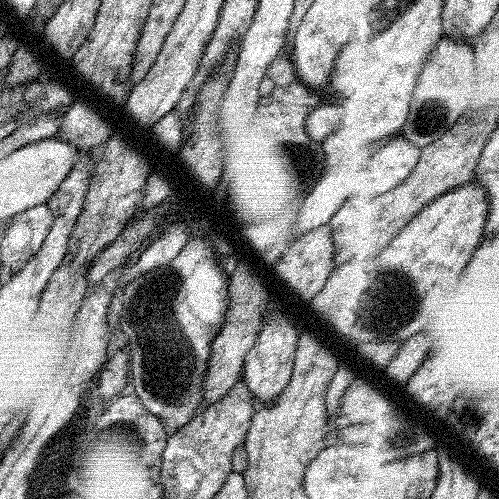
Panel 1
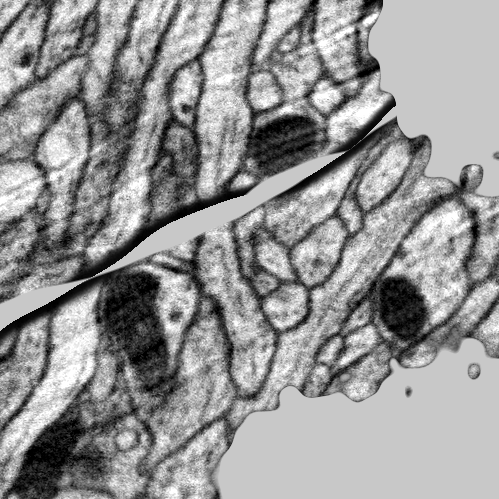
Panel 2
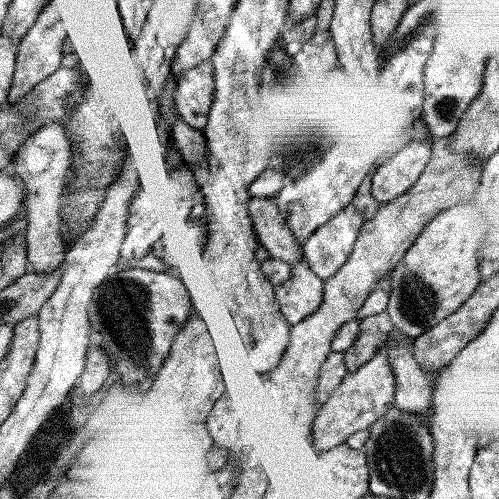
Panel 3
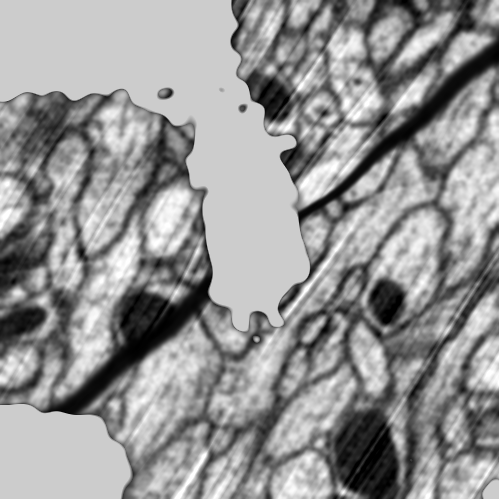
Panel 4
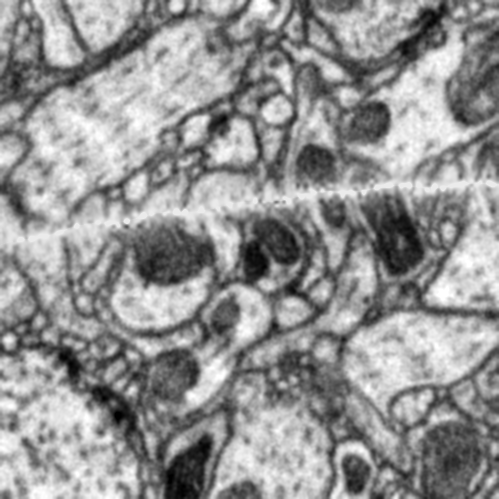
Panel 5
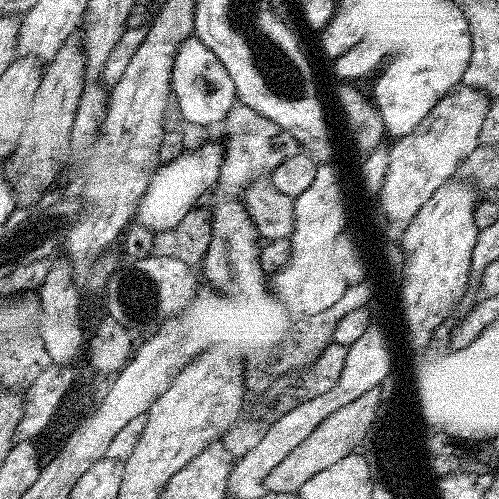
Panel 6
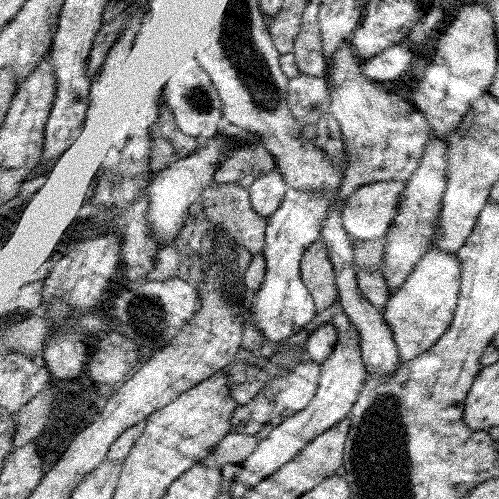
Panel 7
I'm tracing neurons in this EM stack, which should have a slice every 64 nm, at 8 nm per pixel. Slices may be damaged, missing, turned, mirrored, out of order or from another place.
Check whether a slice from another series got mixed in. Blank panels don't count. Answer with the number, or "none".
5

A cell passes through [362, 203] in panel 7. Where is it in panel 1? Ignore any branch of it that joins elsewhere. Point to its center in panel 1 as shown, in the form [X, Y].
[397, 162]

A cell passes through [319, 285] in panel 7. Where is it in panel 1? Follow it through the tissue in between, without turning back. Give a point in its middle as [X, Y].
[305, 268]

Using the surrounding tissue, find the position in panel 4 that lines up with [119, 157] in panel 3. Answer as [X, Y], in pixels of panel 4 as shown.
[142, 162]

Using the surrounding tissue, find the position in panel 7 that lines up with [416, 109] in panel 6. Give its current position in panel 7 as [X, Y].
[456, 115]

